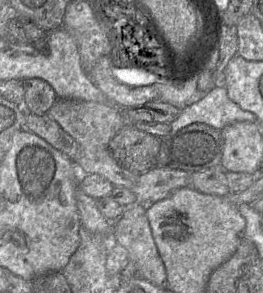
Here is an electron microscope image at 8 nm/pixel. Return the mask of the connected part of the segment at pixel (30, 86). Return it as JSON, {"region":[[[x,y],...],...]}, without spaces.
{"region":[[[28,78],[22,81],[24,99],[22,107],[26,113],[43,115],[57,101],[57,95],[49,83],[40,78]]]}

